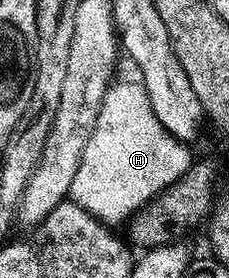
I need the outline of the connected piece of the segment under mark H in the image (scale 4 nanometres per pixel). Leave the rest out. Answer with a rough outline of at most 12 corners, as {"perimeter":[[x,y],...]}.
{"perimeter":[[112,82],[70,202],[128,220],[193,162],[142,82]]}

